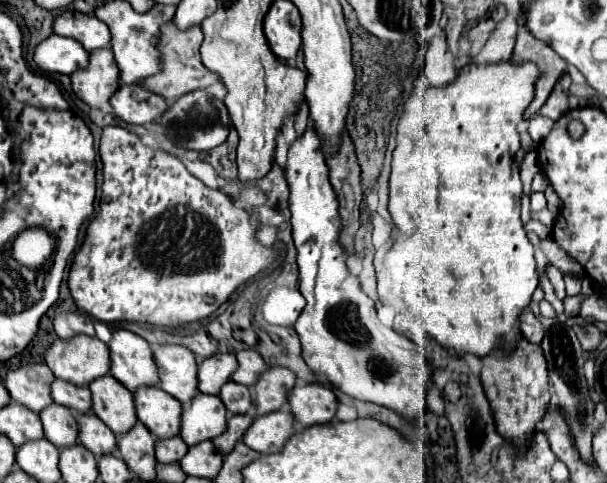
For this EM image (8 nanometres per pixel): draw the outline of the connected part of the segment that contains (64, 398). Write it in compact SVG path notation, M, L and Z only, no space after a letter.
M56 378L50 386L52 390L52 400L56 404L62 404L66 408L72 408L74 412L90 412L90 392L86 386L74 386L70 382L64 382Z

